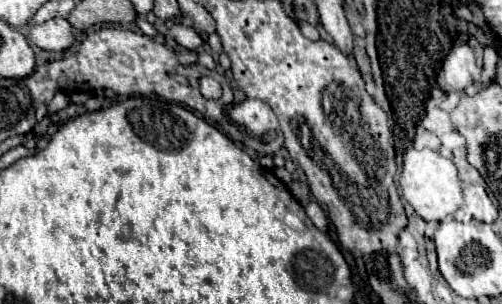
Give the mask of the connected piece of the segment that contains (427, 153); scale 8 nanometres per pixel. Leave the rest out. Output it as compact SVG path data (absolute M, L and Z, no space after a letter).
M411 149L405 155L399 185L401 185L403 197L409 201L409 205L423 221L441 221L447 215L453 215L463 205L461 181L457 177L455 163L431 149L421 149L421 151Z

